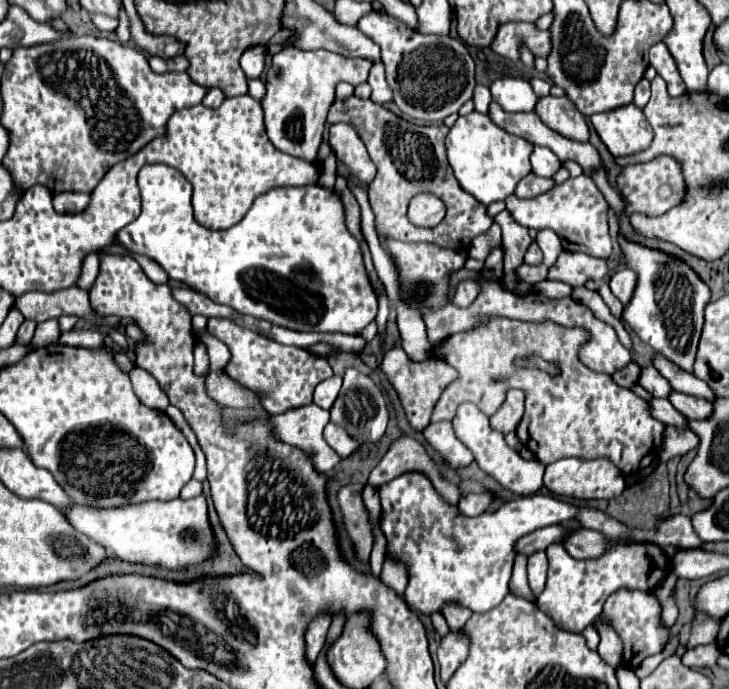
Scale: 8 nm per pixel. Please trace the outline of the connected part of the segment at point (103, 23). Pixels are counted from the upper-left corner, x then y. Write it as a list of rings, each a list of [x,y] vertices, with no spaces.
[[[99,13],[91,14],[91,20],[93,20],[93,24],[95,24],[100,31],[112,32],[118,27],[117,20],[107,15]]]

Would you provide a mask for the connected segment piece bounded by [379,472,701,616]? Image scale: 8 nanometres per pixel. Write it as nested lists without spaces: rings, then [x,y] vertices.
[[[409,472],[401,474],[399,478],[379,486],[379,498],[381,498],[381,532],[387,538],[387,556],[399,560],[407,568],[407,588],[405,588],[405,602],[407,606],[415,612],[421,612],[425,616],[431,616],[433,612],[441,612],[443,604],[459,604],[463,608],[469,608],[471,612],[489,612],[491,608],[499,606],[503,598],[509,594],[509,578],[511,578],[511,568],[513,568],[513,558],[515,558],[515,542],[531,534],[533,530],[551,526],[551,524],[561,524],[569,518],[579,518],[585,528],[599,530],[607,536],[613,538],[631,538],[635,542],[651,542],[657,546],[683,546],[683,548],[695,548],[701,544],[701,540],[693,534],[691,520],[687,516],[671,516],[665,522],[659,524],[659,528],[653,530],[633,530],[627,528],[625,524],[613,520],[611,516],[591,510],[591,508],[575,508],[563,500],[555,500],[553,496],[541,496],[533,494],[527,498],[517,498],[509,500],[503,506],[499,506],[495,512],[483,512],[479,516],[463,516],[457,506],[449,504],[435,488],[431,482],[427,482],[425,474],[421,472]]]

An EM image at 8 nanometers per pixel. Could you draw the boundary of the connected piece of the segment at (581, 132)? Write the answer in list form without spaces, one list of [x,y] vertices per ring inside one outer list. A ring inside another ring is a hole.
[[[545,96],[539,100],[539,106],[535,106],[535,112],[545,122],[545,126],[559,132],[561,136],[577,142],[589,140],[587,120],[567,96]]]

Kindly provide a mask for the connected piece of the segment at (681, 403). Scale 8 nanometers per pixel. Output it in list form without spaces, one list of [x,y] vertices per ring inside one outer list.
[[[671,392],[669,394],[669,402],[675,406],[675,410],[679,410],[685,418],[707,418],[707,414],[711,414],[711,402],[705,398],[697,398],[697,396],[689,396],[689,394],[681,394],[681,392]]]

